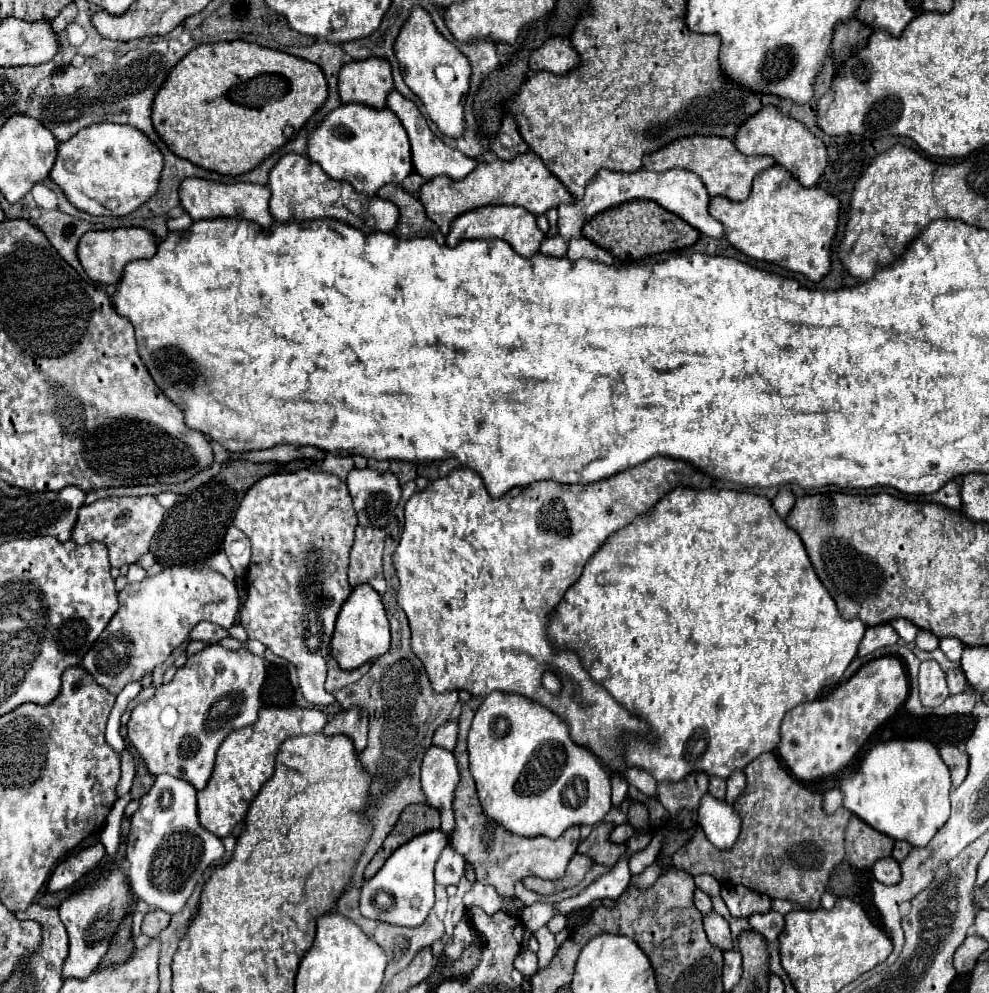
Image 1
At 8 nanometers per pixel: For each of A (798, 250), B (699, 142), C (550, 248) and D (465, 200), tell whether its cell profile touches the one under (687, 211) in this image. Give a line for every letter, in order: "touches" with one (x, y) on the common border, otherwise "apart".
A: touches (715, 218)
B: touches (682, 169)
C: touches (562, 237)
D: touches (566, 202)

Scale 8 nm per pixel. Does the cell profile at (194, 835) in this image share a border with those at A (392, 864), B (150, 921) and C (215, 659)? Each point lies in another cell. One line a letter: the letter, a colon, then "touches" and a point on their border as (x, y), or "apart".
A: apart
B: touches (162, 910)
C: touches (180, 778)

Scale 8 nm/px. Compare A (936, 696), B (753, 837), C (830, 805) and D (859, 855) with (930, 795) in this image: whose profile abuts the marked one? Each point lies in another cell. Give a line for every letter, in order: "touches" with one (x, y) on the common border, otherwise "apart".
A: apart
B: touches (846, 809)
C: touches (842, 796)
D: touches (873, 827)

